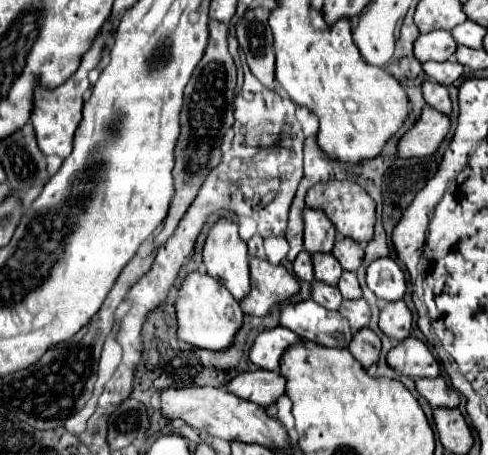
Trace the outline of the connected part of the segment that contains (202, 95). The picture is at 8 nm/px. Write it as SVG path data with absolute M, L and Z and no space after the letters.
M210 20L208 48L186 86L184 106L180 112L182 132L180 132L178 146L176 146L176 166L174 166L176 194L172 198L164 228L154 238L154 248L162 246L162 242L166 242L166 238L170 238L170 234L176 230L180 218L188 210L190 202L196 198L202 182L206 180L206 174L210 174L210 170L214 166L218 166L218 162L222 160L222 152L220 152L222 138L224 138L224 132L228 128L232 128L232 124L234 124L234 116L232 116L234 88L236 88L236 66L228 52L228 28L224 22Z

